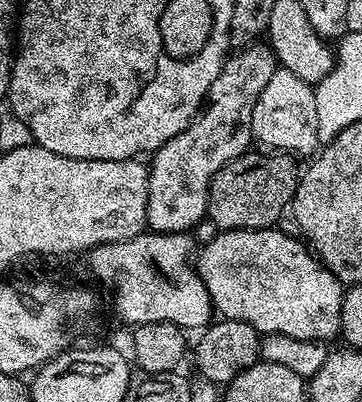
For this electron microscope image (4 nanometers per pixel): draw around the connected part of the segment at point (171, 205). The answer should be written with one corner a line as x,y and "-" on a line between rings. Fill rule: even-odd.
264,42
245,44
239,50
233,51
225,60
218,78
214,78
214,86
210,86
208,98
203,109
170,142
151,153
148,164
148,197
146,198
146,224
153,232
186,232
191,233
192,227
208,215
208,191
210,182
222,166
226,166
234,158
243,156
253,147
252,115
254,106
266,90
270,78
274,78
278,61
271,47

